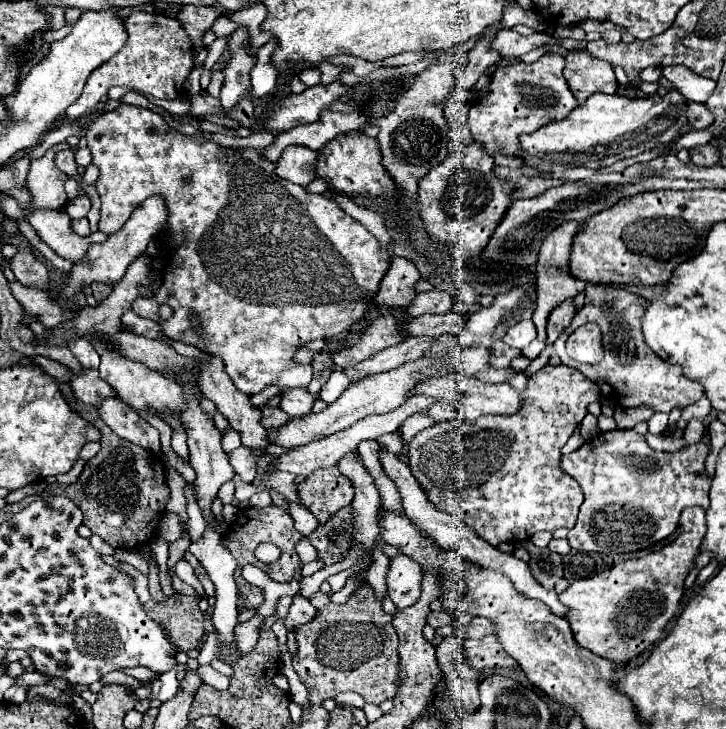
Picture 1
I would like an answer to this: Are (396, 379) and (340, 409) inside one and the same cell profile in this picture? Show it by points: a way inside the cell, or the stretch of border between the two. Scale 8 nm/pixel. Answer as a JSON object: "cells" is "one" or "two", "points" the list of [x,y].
{"cells":"one","points":[[368,399]]}

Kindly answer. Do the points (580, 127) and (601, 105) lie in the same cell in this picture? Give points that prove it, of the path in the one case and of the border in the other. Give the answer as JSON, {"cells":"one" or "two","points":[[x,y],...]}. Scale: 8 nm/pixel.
{"cells":"one","points":[[588,126]]}

